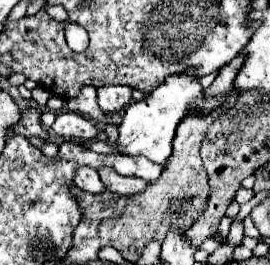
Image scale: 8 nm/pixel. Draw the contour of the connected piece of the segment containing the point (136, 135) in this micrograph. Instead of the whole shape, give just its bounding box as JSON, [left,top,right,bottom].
[86,68,226,164]

